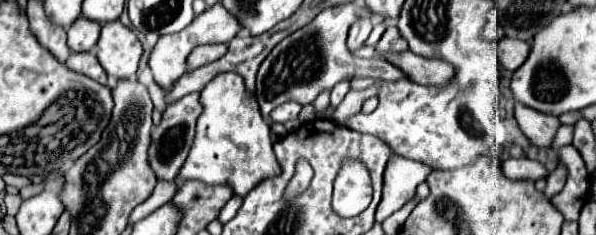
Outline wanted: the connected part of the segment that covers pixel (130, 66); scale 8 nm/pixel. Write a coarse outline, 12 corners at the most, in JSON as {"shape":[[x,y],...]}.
{"shape":[[119,20],[101,28],[97,58],[111,78],[135,78],[141,42]]}

